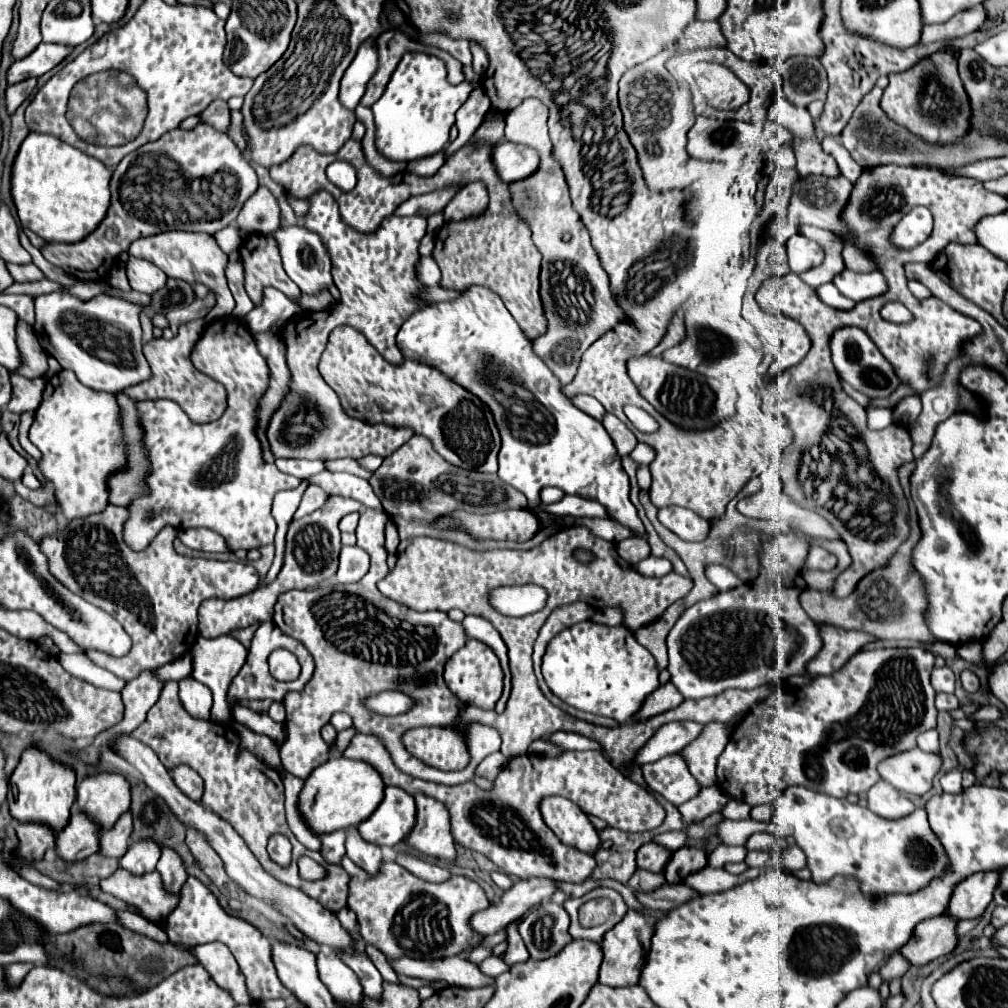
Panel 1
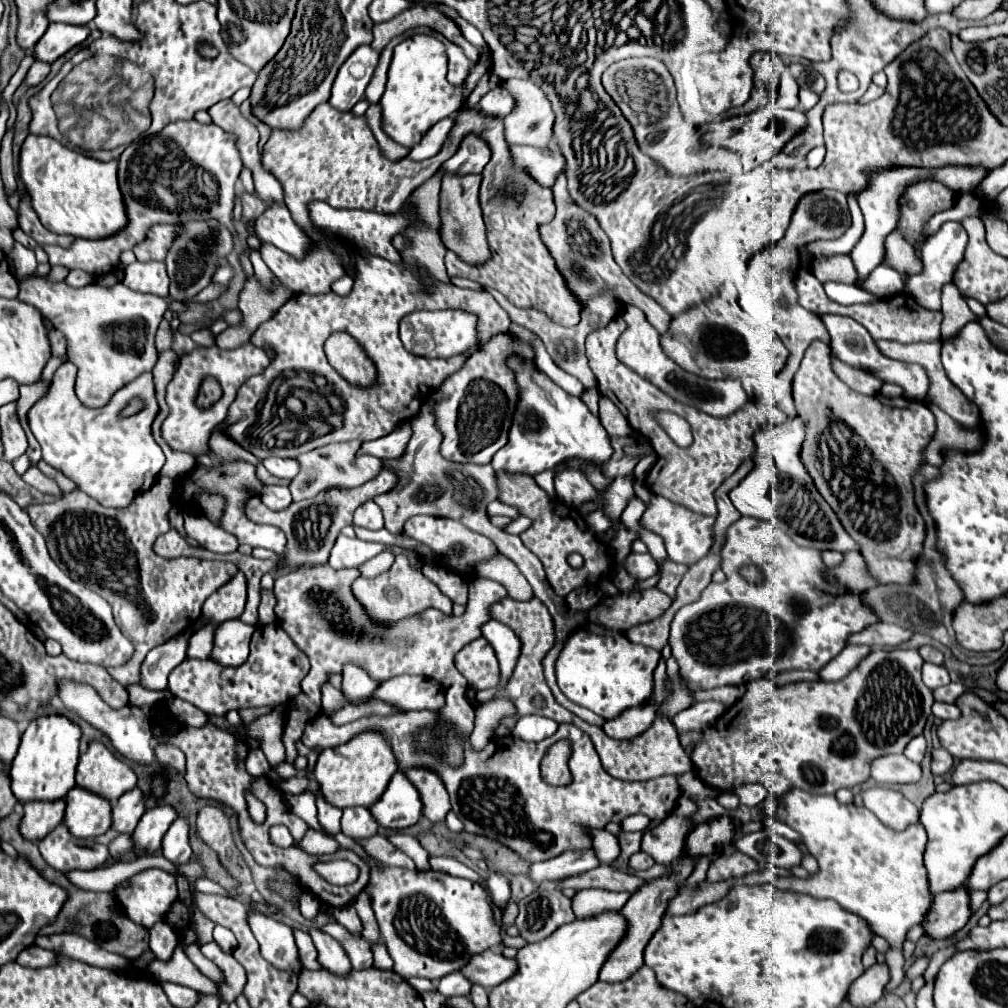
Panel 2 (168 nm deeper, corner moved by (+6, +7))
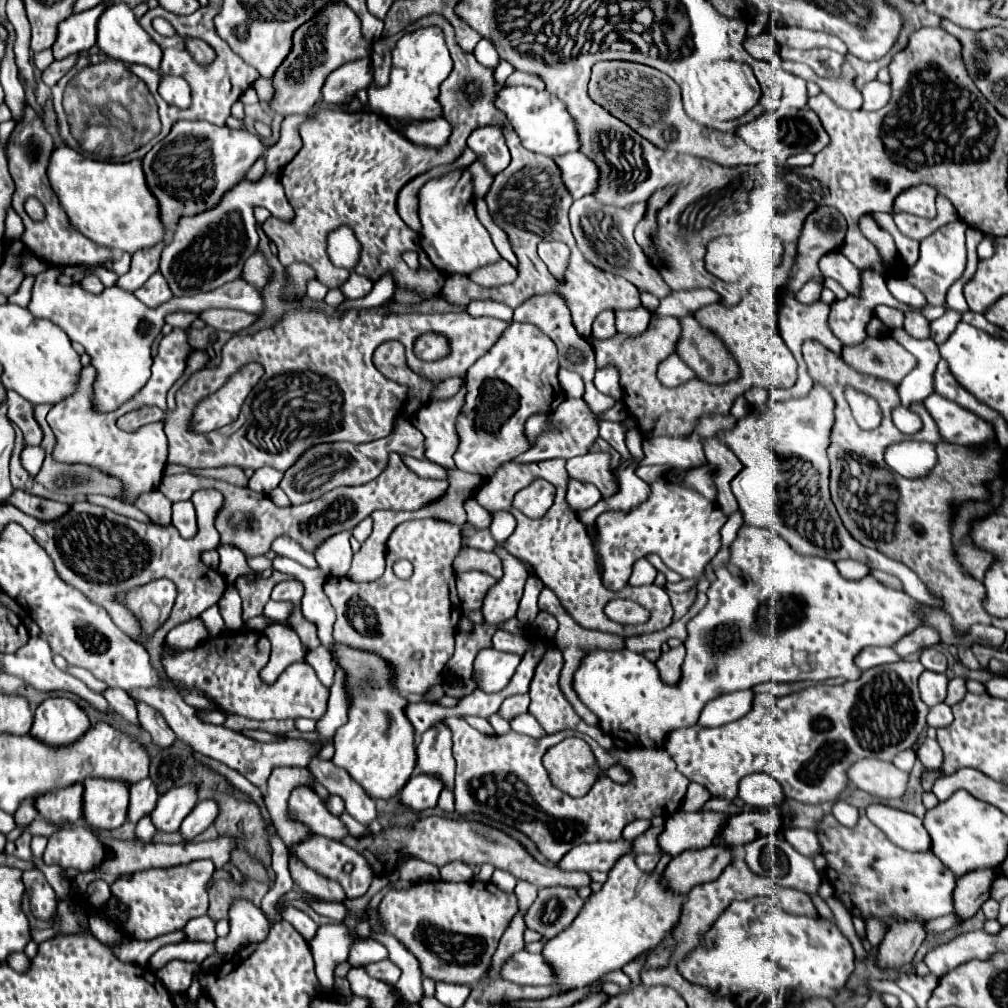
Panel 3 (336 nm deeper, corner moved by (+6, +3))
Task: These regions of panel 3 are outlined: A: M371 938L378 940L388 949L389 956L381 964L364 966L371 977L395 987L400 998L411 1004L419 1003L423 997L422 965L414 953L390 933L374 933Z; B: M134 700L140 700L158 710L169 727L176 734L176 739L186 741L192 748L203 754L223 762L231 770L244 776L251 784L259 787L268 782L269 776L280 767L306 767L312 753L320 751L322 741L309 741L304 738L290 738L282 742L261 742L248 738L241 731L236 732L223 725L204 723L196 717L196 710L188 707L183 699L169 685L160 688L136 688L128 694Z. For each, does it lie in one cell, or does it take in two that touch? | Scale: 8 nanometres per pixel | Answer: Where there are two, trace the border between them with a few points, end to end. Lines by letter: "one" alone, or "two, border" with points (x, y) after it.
A: two, border (388, 959), (401, 971), (394, 986)
B: one

